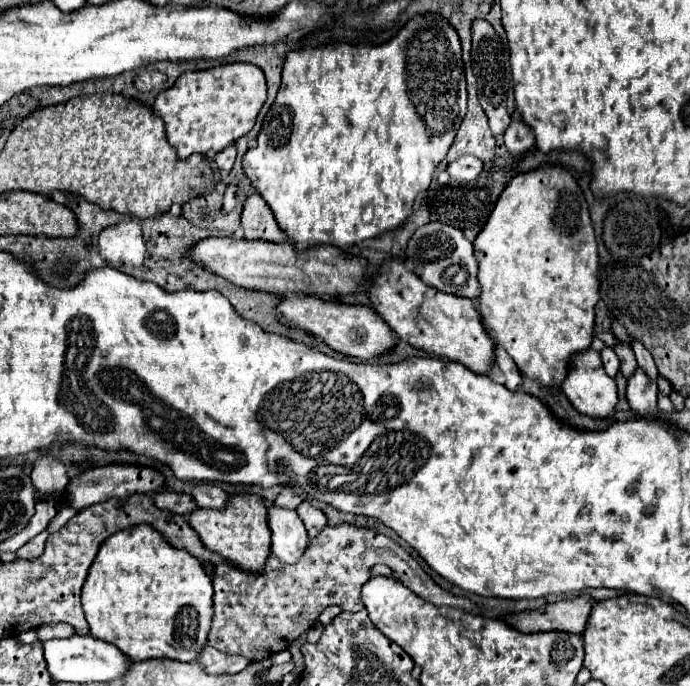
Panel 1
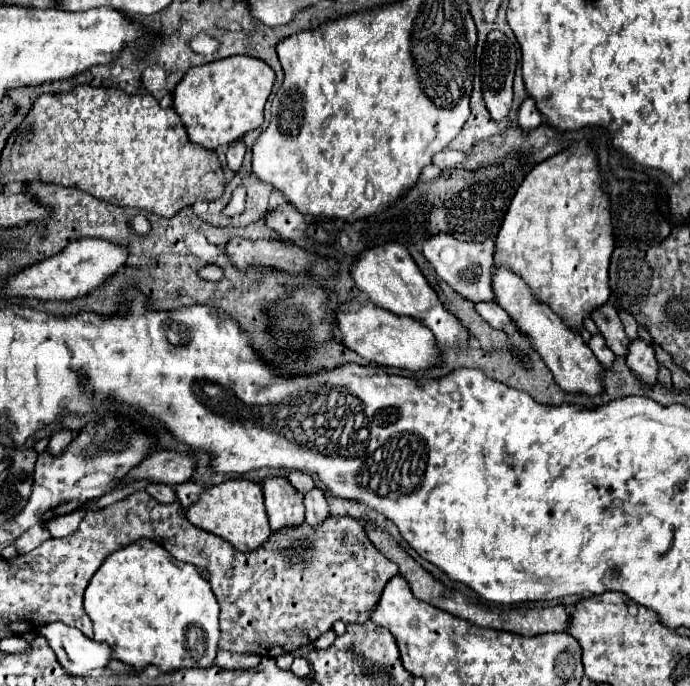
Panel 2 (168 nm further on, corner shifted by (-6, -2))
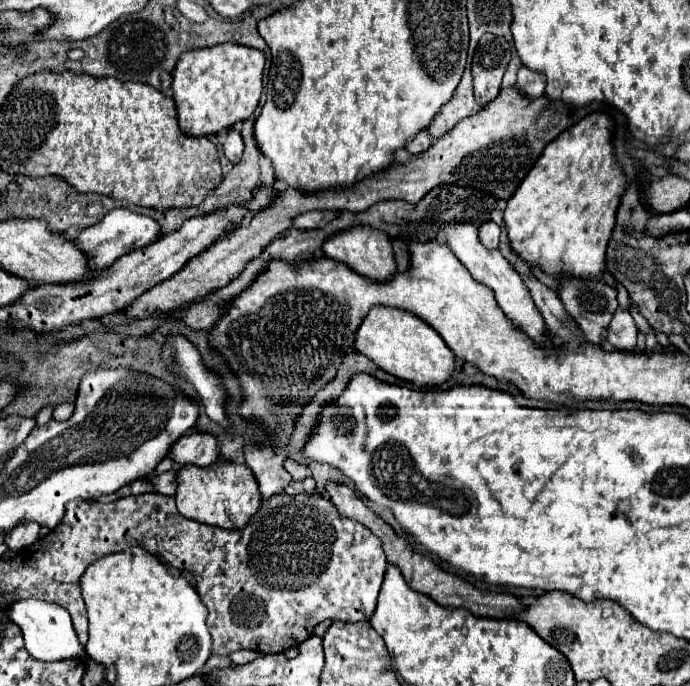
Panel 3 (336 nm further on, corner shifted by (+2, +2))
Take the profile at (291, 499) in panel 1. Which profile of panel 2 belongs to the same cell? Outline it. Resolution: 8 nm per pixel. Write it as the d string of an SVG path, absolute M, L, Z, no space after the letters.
M290 472L288 480L294 486L294 490L298 490L300 494L308 494L314 488L314 480L304 472Z

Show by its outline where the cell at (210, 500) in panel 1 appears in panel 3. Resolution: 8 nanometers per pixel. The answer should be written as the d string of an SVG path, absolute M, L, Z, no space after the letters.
M170 470L170 472L162 472L162 474L154 474L150 478L150 482L154 484L154 490L160 492L160 494L168 494L172 496L176 492L176 472Z

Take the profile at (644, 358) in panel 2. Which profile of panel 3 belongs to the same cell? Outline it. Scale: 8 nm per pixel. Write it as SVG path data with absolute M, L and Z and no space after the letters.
M618 308L608 326L608 334L606 334L608 342L618 350L634 350L636 334L638 334L638 328L636 328L630 312L624 308Z

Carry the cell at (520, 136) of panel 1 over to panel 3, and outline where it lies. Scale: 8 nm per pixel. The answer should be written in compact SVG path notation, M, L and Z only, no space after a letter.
M522 66L518 70L518 82L516 86L528 96L538 98L544 94L544 74L536 74L534 70L528 70L528 66Z

